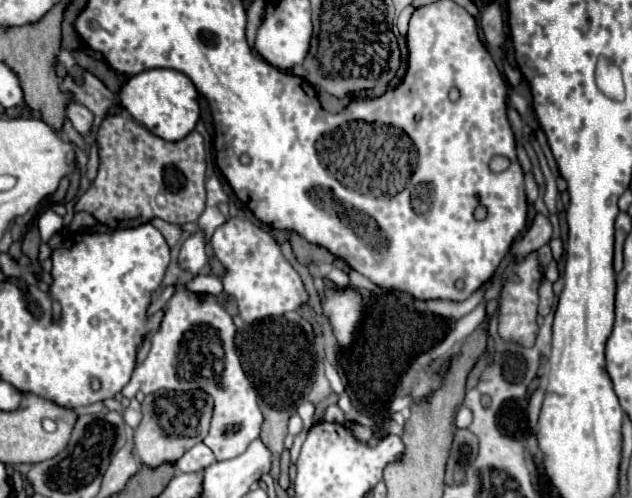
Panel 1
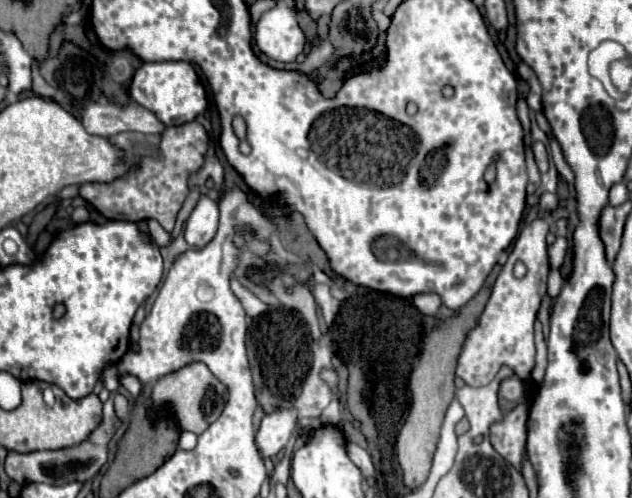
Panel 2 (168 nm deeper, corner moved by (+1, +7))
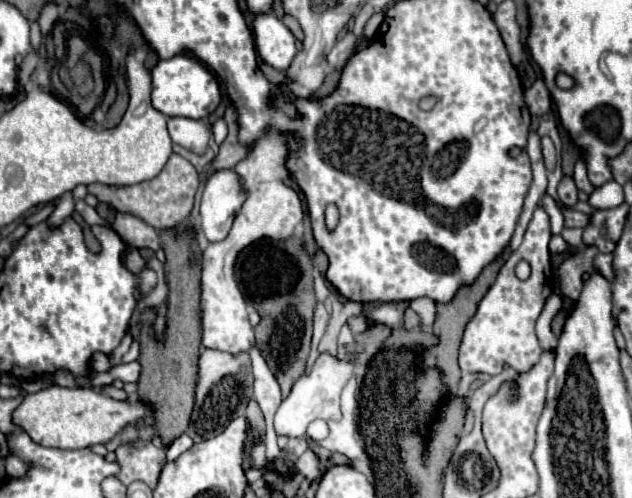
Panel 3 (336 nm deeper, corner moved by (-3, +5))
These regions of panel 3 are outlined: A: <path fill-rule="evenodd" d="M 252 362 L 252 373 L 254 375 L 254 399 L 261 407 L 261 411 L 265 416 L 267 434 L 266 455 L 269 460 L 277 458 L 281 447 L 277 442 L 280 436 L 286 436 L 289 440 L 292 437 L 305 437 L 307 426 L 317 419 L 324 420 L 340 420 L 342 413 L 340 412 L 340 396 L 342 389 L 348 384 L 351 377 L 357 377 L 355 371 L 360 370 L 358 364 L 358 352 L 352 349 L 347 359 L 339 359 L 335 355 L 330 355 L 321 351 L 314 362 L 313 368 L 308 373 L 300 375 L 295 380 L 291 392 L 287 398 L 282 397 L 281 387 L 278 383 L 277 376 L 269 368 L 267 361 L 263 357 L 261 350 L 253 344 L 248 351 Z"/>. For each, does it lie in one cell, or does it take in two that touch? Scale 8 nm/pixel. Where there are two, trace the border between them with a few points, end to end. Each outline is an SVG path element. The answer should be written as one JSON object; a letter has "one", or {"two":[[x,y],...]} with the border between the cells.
{"A":{"two":[[284,398],[273,416],[273,428],[277,436]]}}

